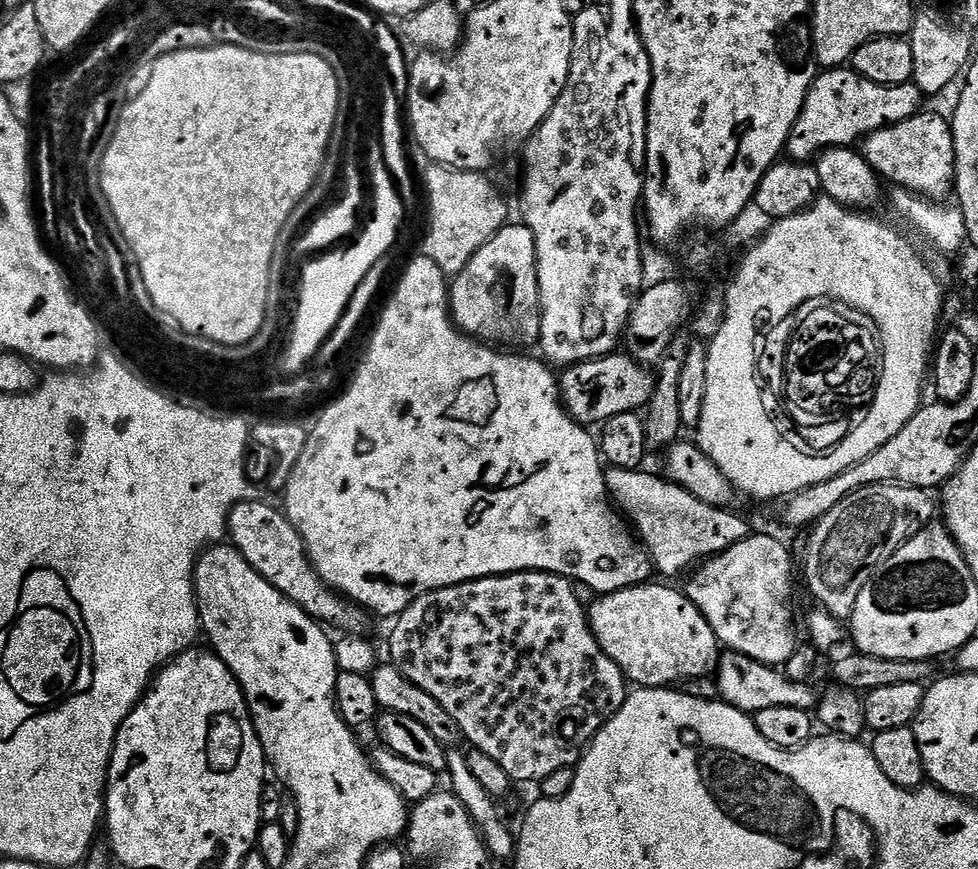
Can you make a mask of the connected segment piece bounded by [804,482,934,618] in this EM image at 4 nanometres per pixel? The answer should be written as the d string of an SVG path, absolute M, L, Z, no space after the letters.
M889 482L871 484L862 490L854 490L830 514L817 520L811 529L812 537L808 540L808 561L804 568L808 571L808 588L816 595L819 604L825 611L837 618L851 617L854 606L858 602L858 594L862 594L862 586L874 578L877 570L891 558L907 540L917 532L933 523L932 500L923 488L912 488L908 484Z

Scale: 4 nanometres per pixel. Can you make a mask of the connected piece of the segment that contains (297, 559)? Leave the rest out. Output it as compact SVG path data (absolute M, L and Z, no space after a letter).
M241 500L228 513L231 547L242 553L255 572L262 574L270 586L290 598L307 616L313 616L324 626L333 624L334 627L341 628L339 631L344 634L363 633L370 619L363 605L341 596L320 577L312 559L308 557L308 548L298 530L277 505L275 508L272 504L263 504L262 500Z

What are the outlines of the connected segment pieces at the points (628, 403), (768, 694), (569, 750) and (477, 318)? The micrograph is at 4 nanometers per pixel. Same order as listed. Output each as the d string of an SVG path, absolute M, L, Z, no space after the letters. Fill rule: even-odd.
M599 356L596 360L584 360L581 364L565 367L559 373L560 398L568 413L585 426L603 425L615 415L647 409L650 398L656 389L657 373L643 368L637 357Z
M725 651L720 657L714 677L720 685L721 697L733 704L739 712L755 714L768 710L770 706L794 706L812 712L818 704L818 692L811 688L811 683L792 681L779 667L763 664L742 652Z
M508 572L504 576L487 576L449 588L435 588L432 592L419 596L408 609L395 617L393 624L396 625L392 628L392 641L388 644L392 651L391 663L398 670L402 670L407 680L426 690L430 698L438 698L446 714L450 714L450 718L458 722L463 737L472 743L471 747L482 754L490 754L490 758L494 758L494 762L498 762L498 766L506 770L513 782L539 782L554 774L554 770L579 764L585 748L592 743L600 727L623 706L630 695L630 684L624 671L607 656L597 642L596 635L592 632L592 624L588 620L585 601L580 599L577 585L567 576L559 576L553 572Z
M523 222L509 223L496 232L488 242L486 242L479 250L470 258L469 264L458 274L450 284L450 311L453 320L456 321L457 327L461 331L467 332L469 336L475 336L476 339L485 342L491 342L496 346L520 346L516 344L532 344L535 345L540 338L540 287L538 286L538 270L536 269L536 239L534 234Z

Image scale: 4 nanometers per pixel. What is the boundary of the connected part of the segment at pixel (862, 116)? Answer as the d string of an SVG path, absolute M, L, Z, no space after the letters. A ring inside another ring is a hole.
M851 66L830 68L819 74L821 76L817 75L813 79L810 90L806 94L806 102L790 130L786 152L791 159L808 162L819 156L825 148L846 148L855 145L857 142L863 141L865 136L878 131L879 128L902 122L913 116L915 112L921 111L922 93L915 83L879 84L870 82L870 78L859 76L855 68Z

